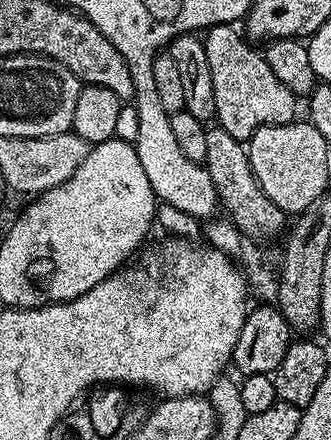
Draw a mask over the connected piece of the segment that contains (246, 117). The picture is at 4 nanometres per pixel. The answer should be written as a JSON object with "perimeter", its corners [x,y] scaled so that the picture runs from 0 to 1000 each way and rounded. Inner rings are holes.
{"perimeter":[[[707,55],[640,57],[634,66],[622,68],[610,95],[619,107],[619,127],[631,134],[631,164],[644,170],[644,225],[650,227],[650,266],[659,291],[692,298],[692,307],[704,307],[704,316],[743,325],[789,289],[867,284],[894,273],[897,223],[888,211],[873,207],[873,198],[861,198],[861,189],[849,189],[849,180],[837,180],[837,170],[825,170],[804,127],[785,114],[779,120],[758,105],[767,100],[725,68],[722,77],[710,66],[719,64]]]}

